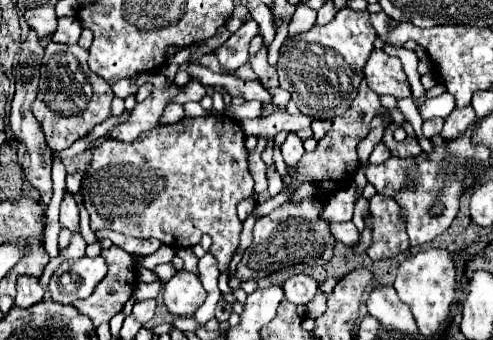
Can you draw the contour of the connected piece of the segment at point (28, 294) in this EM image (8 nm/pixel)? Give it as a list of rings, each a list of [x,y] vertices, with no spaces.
[[[18,277],[16,287],[18,287],[18,295],[16,295],[14,303],[20,309],[32,307],[36,301],[44,299],[44,291],[42,291],[38,279],[34,279],[34,277]]]

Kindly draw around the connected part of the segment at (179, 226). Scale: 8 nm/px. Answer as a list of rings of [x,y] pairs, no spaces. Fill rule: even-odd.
[[[206,115],[194,119],[182,119],[172,125],[142,133],[136,141],[104,141],[94,149],[90,167],[86,169],[82,195],[90,213],[92,231],[110,229],[126,237],[150,239],[156,237],[164,245],[194,247],[200,237],[208,233],[212,237],[210,253],[220,257],[220,271],[228,269],[230,257],[240,243],[242,225],[226,225],[228,219],[236,219],[236,205],[254,193],[254,179],[248,169],[248,149],[244,145],[246,135],[240,123],[228,115]]]

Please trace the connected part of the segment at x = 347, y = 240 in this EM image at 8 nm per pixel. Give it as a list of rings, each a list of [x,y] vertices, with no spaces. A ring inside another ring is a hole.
[[[332,223],[330,225],[330,233],[334,235],[334,239],[346,247],[356,245],[356,241],[360,239],[360,233],[356,229],[354,223]]]

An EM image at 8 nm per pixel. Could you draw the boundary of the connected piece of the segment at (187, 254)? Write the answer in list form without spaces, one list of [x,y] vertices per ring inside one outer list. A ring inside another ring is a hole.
[[[177,248],[176,255],[183,260],[185,270],[196,274],[198,273],[197,263],[199,259],[191,248]]]

